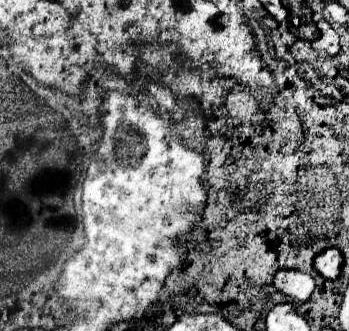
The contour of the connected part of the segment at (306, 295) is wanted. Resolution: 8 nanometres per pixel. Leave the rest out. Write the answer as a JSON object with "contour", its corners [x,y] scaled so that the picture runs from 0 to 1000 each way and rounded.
{"contour":[[[802,813],[785,837],[785,867],[791,879],[814,885],[819,897],[854,909],[854,915],[877,915],[900,879],[900,843],[894,831],[860,825],[860,819],[831,819],[831,813]]]}

